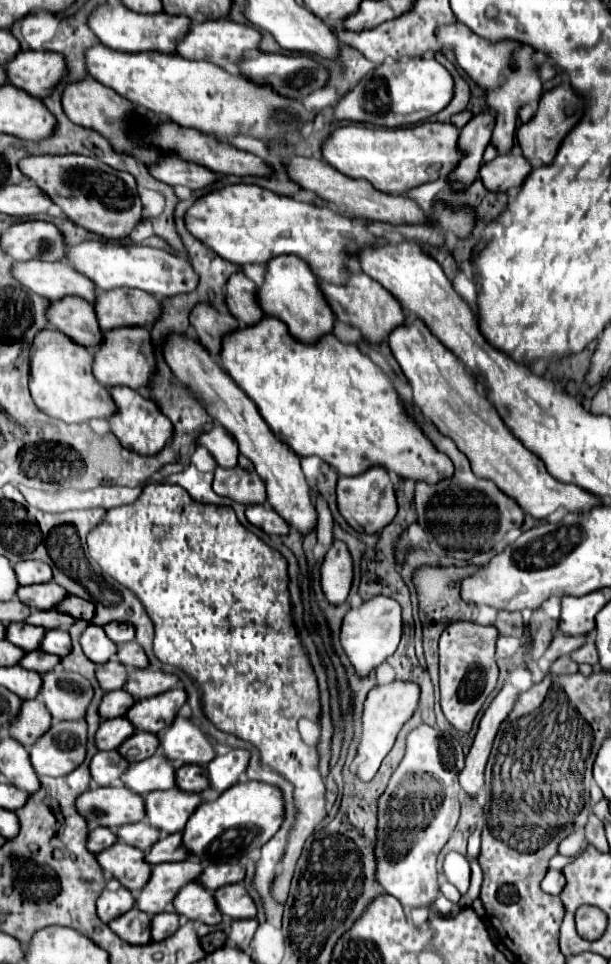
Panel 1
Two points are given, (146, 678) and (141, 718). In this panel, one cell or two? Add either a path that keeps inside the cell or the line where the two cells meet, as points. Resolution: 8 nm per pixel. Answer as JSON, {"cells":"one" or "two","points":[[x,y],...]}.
{"cells":"two","points":[[136,700],[148,699],[149,697],[160,695],[161,693],[165,693],[165,691],[170,691],[172,688],[175,688]]}

